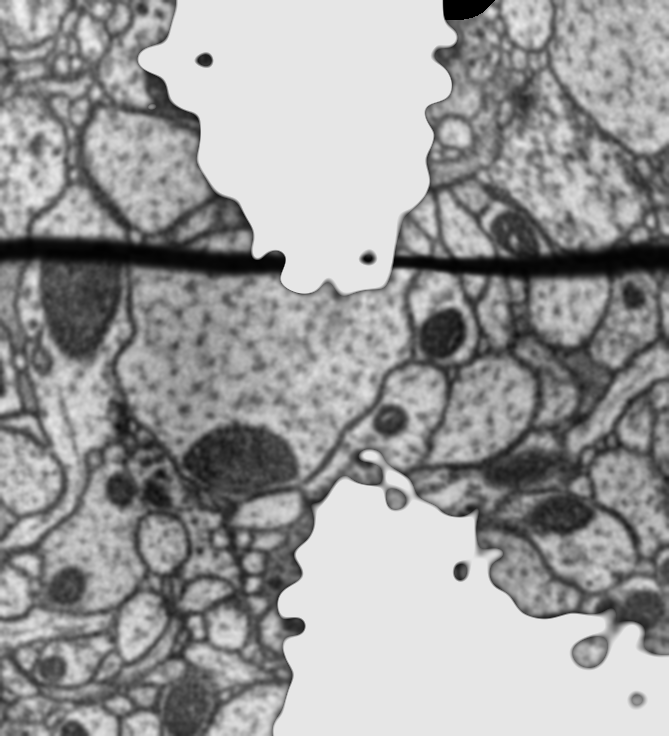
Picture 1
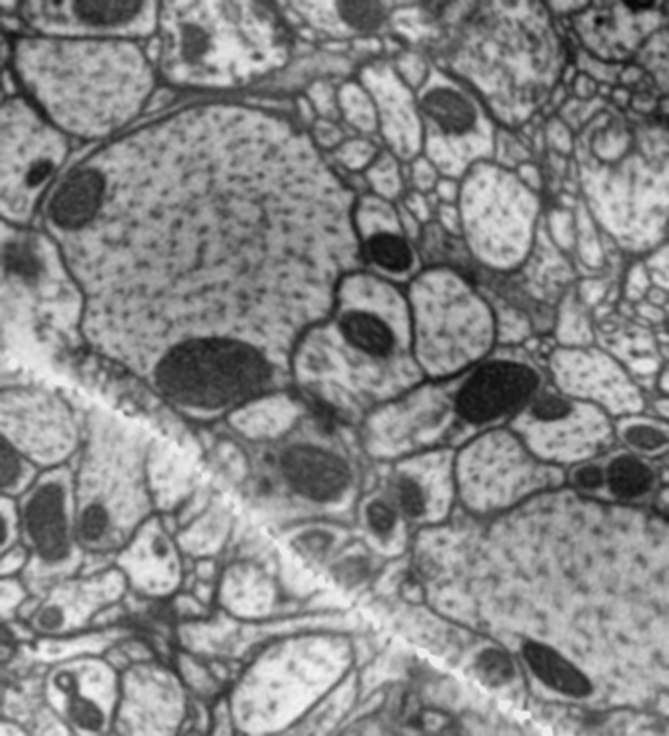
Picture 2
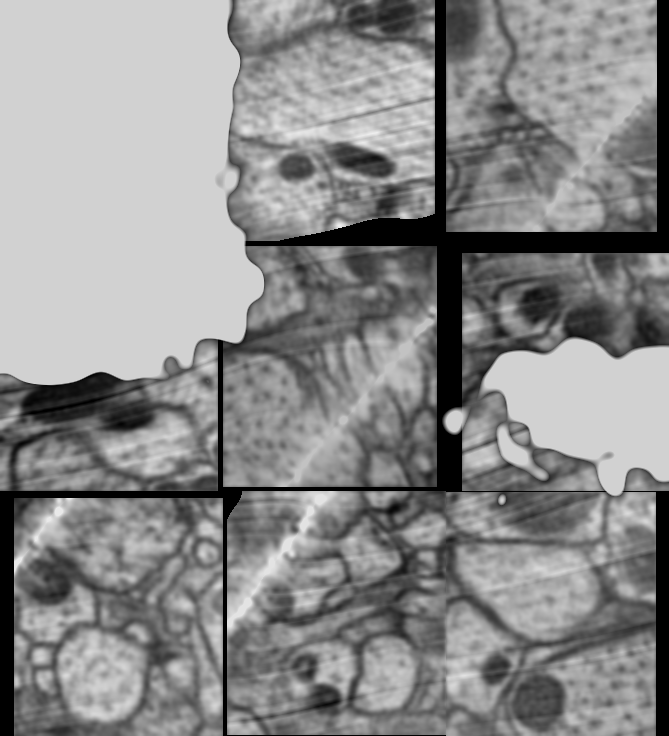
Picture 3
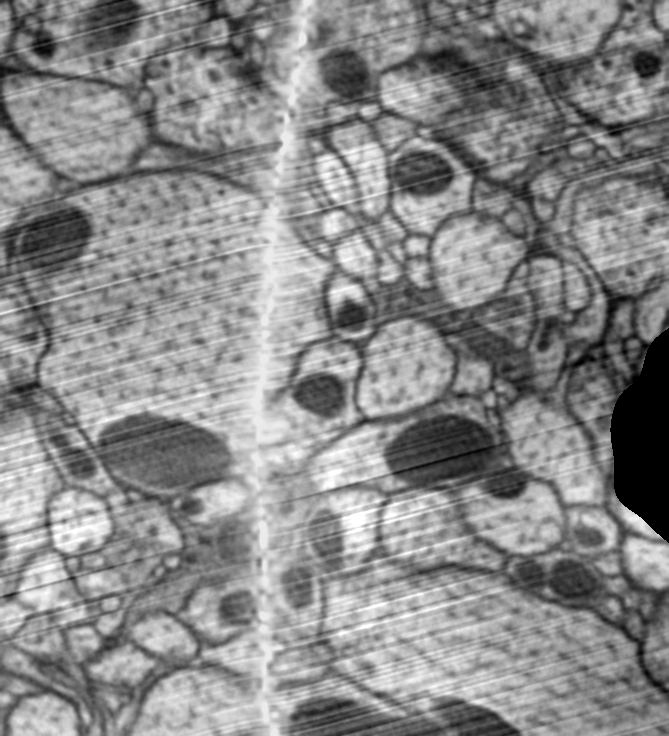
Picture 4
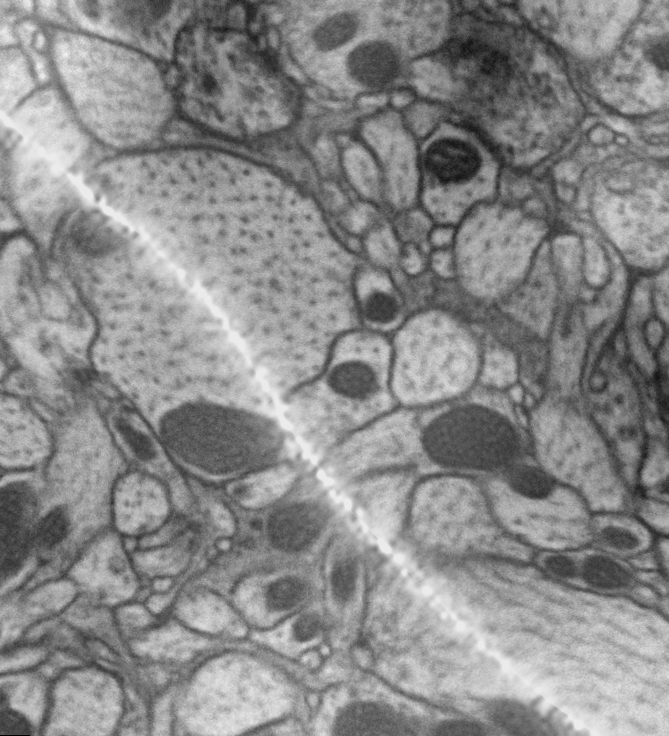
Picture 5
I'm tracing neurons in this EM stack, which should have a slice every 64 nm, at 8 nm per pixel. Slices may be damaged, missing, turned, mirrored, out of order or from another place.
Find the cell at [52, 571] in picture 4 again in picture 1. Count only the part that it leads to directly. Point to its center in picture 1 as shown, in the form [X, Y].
[139, 622]

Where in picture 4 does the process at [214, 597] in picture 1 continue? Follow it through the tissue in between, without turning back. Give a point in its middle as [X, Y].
[93, 584]

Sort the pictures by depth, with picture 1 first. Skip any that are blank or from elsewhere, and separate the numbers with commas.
1, 3, 2, 5, 4

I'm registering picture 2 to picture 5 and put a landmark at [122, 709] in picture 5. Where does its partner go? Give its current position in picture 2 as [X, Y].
[186, 710]

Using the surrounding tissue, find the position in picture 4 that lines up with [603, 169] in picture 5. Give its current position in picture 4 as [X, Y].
[583, 187]

